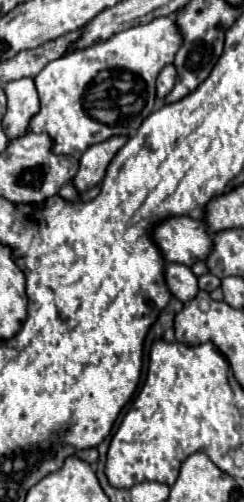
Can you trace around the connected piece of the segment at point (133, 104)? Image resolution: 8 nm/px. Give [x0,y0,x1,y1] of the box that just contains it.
[30,18,180,154]

